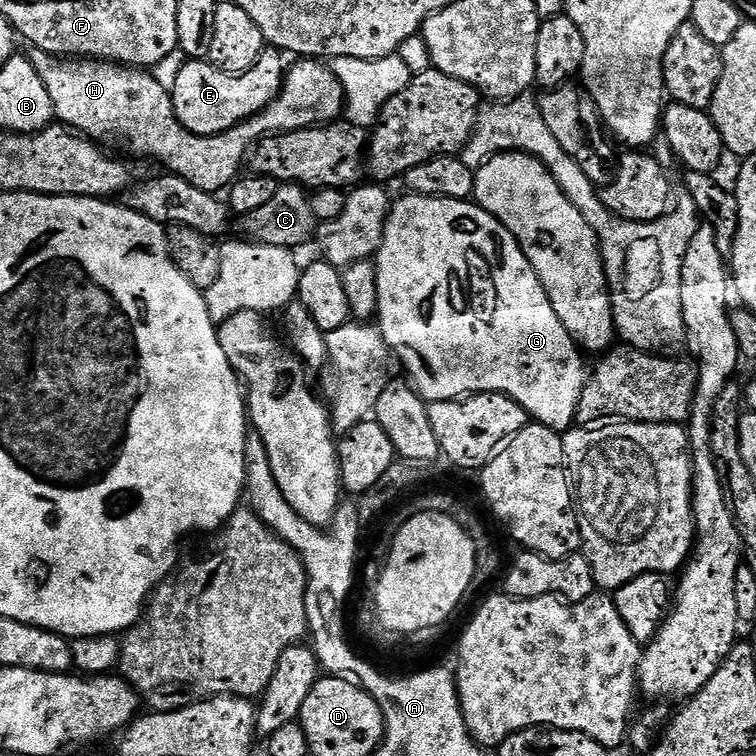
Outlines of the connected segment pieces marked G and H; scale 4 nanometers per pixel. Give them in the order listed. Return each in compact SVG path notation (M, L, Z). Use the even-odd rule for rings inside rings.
M404 194L404 197L402 197L401 200L397 199L395 203L393 203L391 210L388 212L388 221L384 227L384 237L380 243L380 250L374 257L374 263L376 266L376 273L378 274L378 310L376 311L375 319L378 321L380 333L382 334L382 338L386 338L386 346L388 347L389 353L391 353L395 359L396 356L400 359L401 366L408 371L409 377L407 376L407 379L410 381L412 387L424 397L425 401L458 400L482 392L500 392L504 396L509 396L512 400L518 401L535 423L544 424L546 427L552 428L558 433L563 434L576 424L576 411L580 405L580 399L584 393L584 386L586 383L586 368L584 372L583 360L585 357L582 355L581 349L578 347L576 341L573 340L571 334L566 330L566 326L562 326L558 314L554 314L554 306L550 306L550 298L546 294L546 290L542 286L542 282L538 278L534 266L526 258L524 251L520 249L520 244L514 238L514 234L510 234L510 230L506 230L506 226L502 226L502 222L495 220L485 208L480 207L480 205L475 202L469 202L468 200L451 200L450 198L434 198L433 196L413 196L411 194Z
M33 47L27 49L26 55L34 70L38 70L38 78L42 78L42 86L46 86L46 90L50 93L52 111L61 125L99 142L105 149L115 150L121 157L149 156L150 159L157 160L164 167L161 169L167 170L171 175L186 178L190 186L198 186L198 190L206 190L213 194L223 193L241 175L240 167L243 164L245 167L253 147L265 136L330 124L339 121L344 111L344 91L336 75L332 73L331 67L316 58L300 58L295 61L296 65L293 68L291 65L285 71L284 85L280 87L280 93L257 116L235 124L220 136L199 136L180 125L180 119L176 117L172 105L171 91L158 86L151 71L121 66L115 62L95 58L51 56L48 52Z

